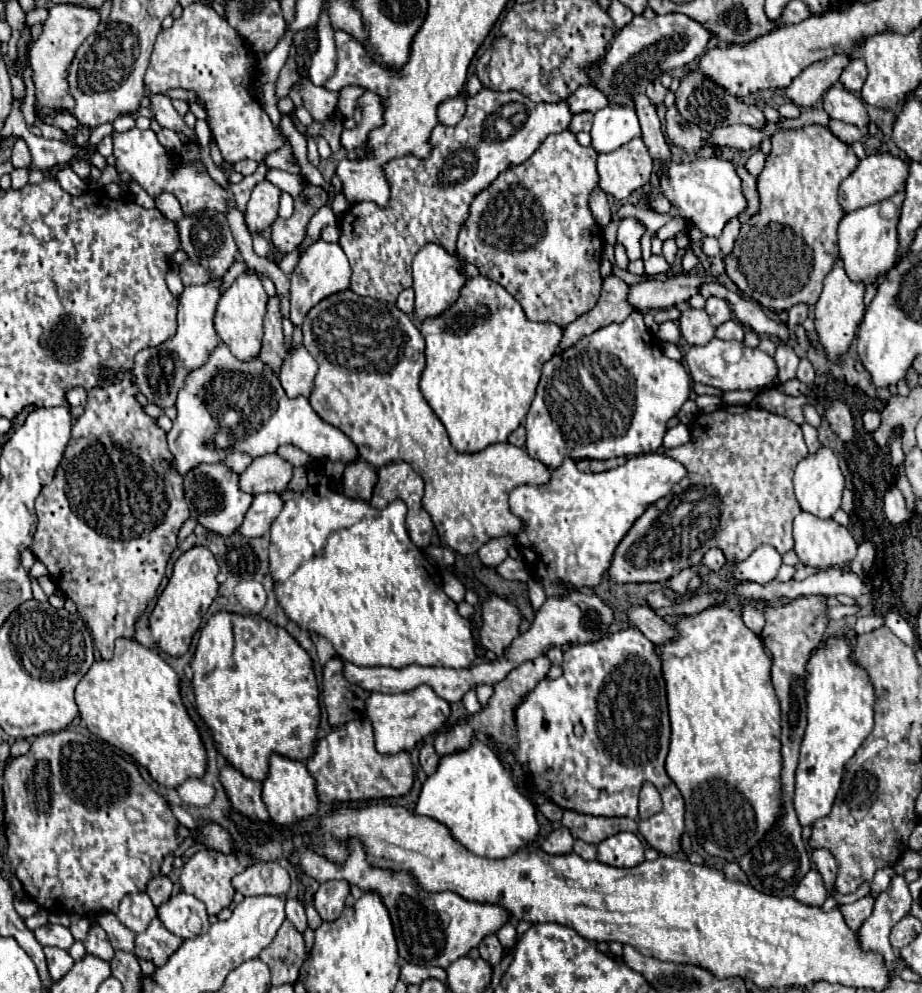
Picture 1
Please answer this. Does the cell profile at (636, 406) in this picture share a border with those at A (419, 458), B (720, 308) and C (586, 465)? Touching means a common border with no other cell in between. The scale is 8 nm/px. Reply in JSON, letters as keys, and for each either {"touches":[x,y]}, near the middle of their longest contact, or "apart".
{"A":{"touches":[536,459]},"B":"apart","C":{"touches":[601,459]}}

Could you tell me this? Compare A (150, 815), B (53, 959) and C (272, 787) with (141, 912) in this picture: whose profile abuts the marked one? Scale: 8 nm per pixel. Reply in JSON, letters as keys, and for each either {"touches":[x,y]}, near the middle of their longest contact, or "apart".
{"A":{"touches":[124,896]},"B":"apart","C":"apart"}

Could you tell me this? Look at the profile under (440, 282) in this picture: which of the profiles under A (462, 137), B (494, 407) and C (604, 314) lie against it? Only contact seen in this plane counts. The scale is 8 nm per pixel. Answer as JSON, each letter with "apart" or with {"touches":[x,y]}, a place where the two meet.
{"A":{"touches":[419,250]},"B":{"touches":[448,306]},"C":"apart"}

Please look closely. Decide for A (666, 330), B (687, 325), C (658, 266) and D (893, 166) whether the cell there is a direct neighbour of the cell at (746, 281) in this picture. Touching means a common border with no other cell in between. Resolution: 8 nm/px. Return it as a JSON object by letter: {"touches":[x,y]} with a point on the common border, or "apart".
{"A":"apart","B":"apart","C":"apart","D":{"touches":[839,187]}}

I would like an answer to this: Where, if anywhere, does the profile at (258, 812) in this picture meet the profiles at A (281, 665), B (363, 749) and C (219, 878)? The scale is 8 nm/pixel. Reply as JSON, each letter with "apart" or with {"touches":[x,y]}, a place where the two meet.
{"A":{"touches":[243,773]},"B":"apart","C":"apart"}

